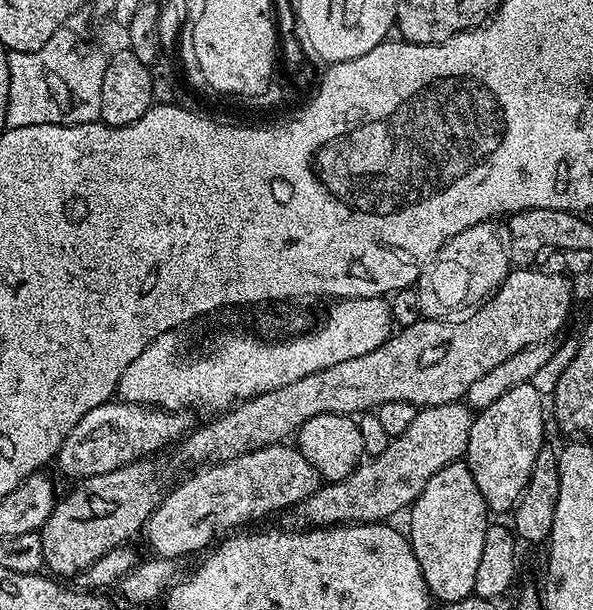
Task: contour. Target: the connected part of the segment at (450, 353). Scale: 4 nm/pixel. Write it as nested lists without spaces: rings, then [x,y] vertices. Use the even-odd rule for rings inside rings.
[[[517,267],[510,270],[501,286],[464,317],[454,319],[423,317],[415,325],[394,330],[389,339],[383,341],[383,345],[379,345],[379,349],[375,349],[372,353],[363,353],[363,357],[351,357],[351,361],[339,361],[339,365],[331,365],[319,373],[299,377],[299,381],[291,381],[291,385],[271,389],[262,395],[253,395],[250,399],[238,402],[218,414],[221,415],[218,419],[213,419],[202,427],[201,424],[194,426],[193,430],[180,440],[176,448],[177,459],[181,463],[197,463],[193,465],[205,465],[210,461],[222,463],[248,451],[270,447],[272,443],[296,436],[298,429],[307,421],[311,421],[311,417],[319,417],[319,413],[357,417],[395,401],[410,403],[420,409],[464,400],[467,389],[471,389],[471,385],[475,385],[479,377],[487,377],[487,373],[491,373],[495,365],[507,361],[507,357],[519,353],[519,349],[527,349],[537,343],[549,341],[549,338],[568,321],[569,310],[573,307],[573,287],[569,282],[571,282],[569,275],[556,275],[532,267]]]

